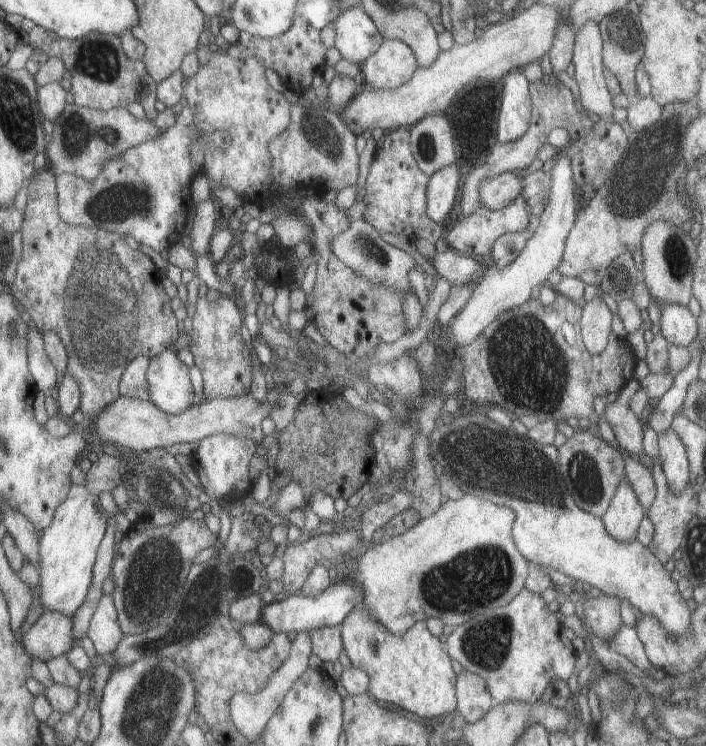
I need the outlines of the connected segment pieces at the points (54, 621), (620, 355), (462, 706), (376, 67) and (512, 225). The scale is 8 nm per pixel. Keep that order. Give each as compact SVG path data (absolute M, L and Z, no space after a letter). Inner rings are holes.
M53 610L37 618L23 642L35 658L49 662L51 658L71 654L79 646L81 638L77 634L75 616Z
M557 294L555 302L549 306L543 306L539 302L539 298L531 298L529 302L499 314L499 318L493 324L489 324L483 330L483 334L479 334L479 338L475 338L475 342L453 348L455 354L449 360L463 362L463 386L465 388L459 392L461 398L469 400L469 402L489 404L489 406L501 406L503 412L507 412L513 418L533 414L533 416L537 416L539 424L549 422L549 420L563 422L573 416L577 420L587 418L595 430L601 416L597 416L593 412L593 398L607 396L609 392L619 392L633 376L637 358L635 358L631 346L627 344L627 340L621 340L615 334L611 334L607 348L599 356L589 354L579 338L581 314L583 314L581 304L583 302L575 302L575 300L561 296L561 294ZM569 324L571 324L571 330L577 332L575 346L567 346L563 340L565 326L569 326Z
M463 670L457 674L455 696L457 696L455 710L465 718L467 724L479 722L489 710L493 710L499 704L497 700L491 698L485 678L469 670Z
M385 40L377 52L361 62L361 76L367 88L395 90L407 84L417 68L417 58L405 42Z
M521 194L511 206L507 206L503 210L497 210L497 212L495 210L489 210L487 206L481 206L471 216L463 218L455 228L451 228L451 232L447 234L447 240L445 242L447 242L447 246L451 250L455 248L459 254L477 260L481 256L487 256L493 250L497 238L501 238L503 234L521 232L521 230L525 230L529 226L529 222L531 222L531 212L527 212L527 200Z

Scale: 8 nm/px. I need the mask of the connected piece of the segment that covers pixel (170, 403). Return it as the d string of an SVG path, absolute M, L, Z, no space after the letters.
M175 346L153 358L149 370L151 402L173 416L189 410L195 400L195 388L189 370L191 368L181 360Z

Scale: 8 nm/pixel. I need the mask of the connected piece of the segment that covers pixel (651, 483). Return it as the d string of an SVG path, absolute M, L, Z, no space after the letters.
M629 456L625 458L625 476L629 478L629 484L633 486L639 502L643 508L651 508L657 496L657 488L655 488L655 478L653 472L649 472L647 466L643 466L637 456Z

